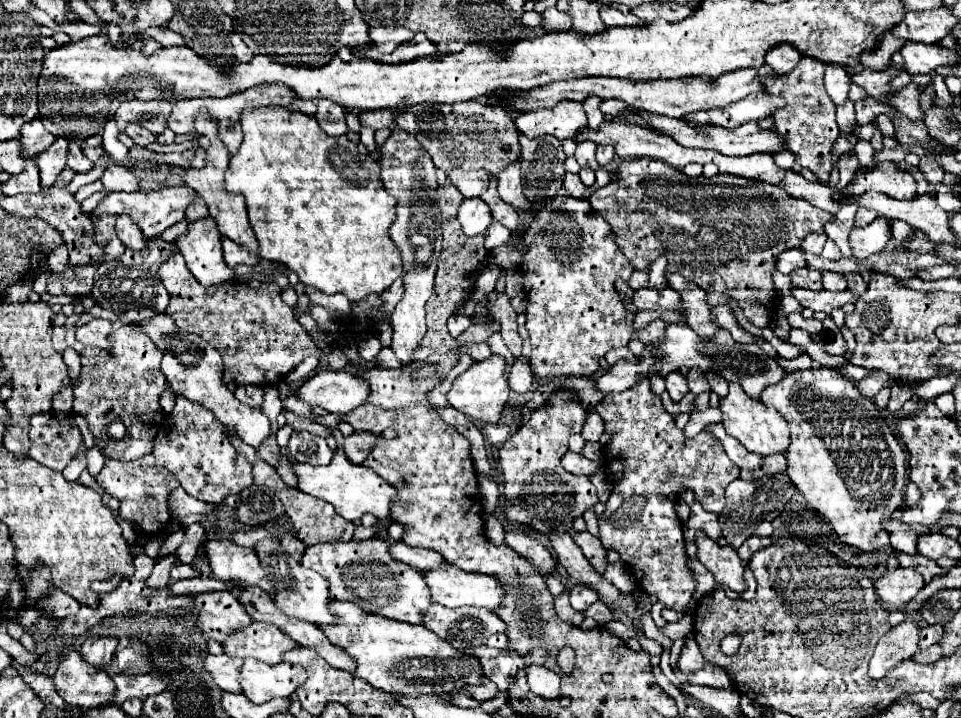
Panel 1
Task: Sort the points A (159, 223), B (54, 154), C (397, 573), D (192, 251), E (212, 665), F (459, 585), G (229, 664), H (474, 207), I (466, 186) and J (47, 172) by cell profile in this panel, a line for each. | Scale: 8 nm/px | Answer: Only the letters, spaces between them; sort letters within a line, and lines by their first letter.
A
B J
C
D
E G
F
H
I

